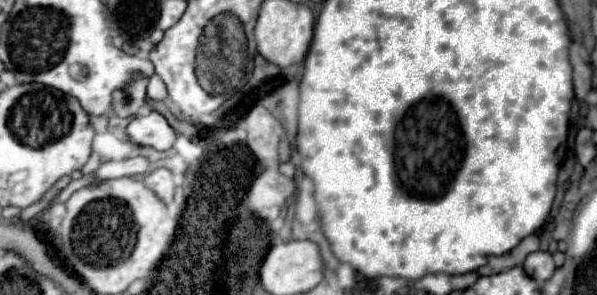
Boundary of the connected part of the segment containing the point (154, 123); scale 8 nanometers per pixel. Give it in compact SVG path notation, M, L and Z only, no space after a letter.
M149 112L147 116L133 118L127 126L127 132L133 142L141 146L153 146L155 150L169 150L177 140L177 132L159 112Z

